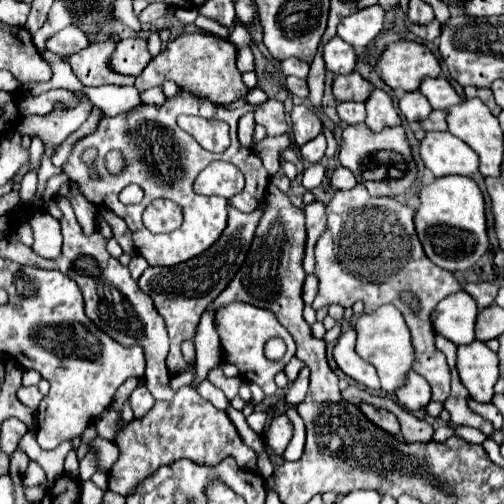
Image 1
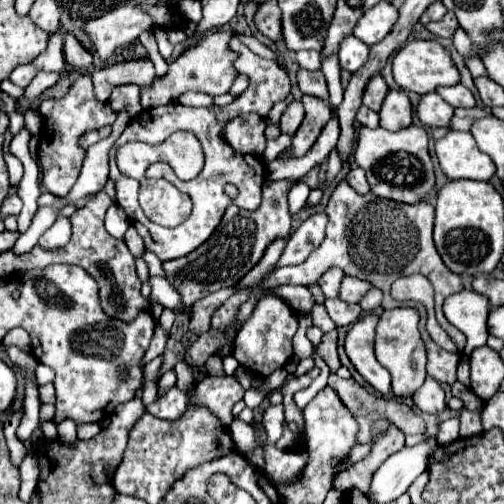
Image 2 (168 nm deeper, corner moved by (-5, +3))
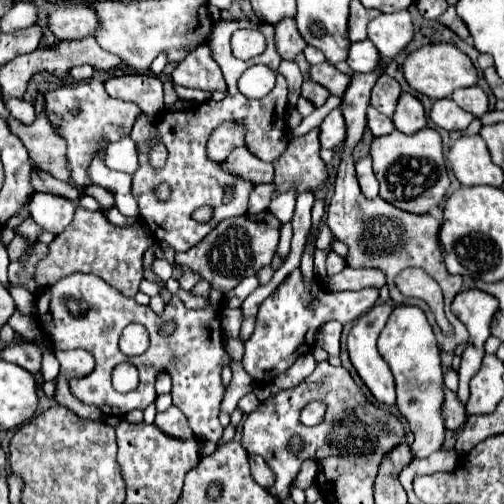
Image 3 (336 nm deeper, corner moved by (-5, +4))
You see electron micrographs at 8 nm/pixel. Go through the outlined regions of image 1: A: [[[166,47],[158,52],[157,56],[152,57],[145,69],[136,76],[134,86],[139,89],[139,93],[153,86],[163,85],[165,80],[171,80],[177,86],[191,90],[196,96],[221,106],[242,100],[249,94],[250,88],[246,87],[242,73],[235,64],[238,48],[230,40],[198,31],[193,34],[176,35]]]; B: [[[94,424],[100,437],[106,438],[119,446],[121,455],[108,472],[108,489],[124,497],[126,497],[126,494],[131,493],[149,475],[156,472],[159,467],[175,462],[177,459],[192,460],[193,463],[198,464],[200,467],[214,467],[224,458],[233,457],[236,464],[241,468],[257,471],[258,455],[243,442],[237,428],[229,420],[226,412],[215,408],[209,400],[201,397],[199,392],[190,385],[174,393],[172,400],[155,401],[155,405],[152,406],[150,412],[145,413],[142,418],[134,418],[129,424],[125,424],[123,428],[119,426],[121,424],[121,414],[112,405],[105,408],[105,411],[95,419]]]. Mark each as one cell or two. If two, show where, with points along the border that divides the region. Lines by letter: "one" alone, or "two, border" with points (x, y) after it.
A: one
B: one

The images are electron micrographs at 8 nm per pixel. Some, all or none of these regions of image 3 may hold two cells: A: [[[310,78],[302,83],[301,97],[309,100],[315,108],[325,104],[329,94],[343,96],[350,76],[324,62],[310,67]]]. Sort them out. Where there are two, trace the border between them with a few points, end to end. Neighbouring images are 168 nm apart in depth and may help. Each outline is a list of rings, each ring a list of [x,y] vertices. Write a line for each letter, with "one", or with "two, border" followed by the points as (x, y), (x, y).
A: two, border (308, 79), (316, 81), (329, 93)

